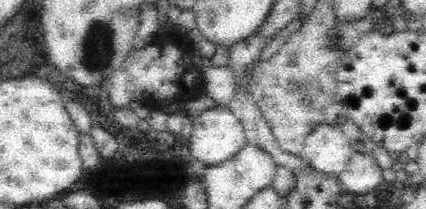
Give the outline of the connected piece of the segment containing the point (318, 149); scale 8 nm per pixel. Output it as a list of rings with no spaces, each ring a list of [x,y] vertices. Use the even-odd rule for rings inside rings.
[[[318,125],[306,138],[300,155],[320,171],[336,175],[350,161],[353,152],[340,127]]]

